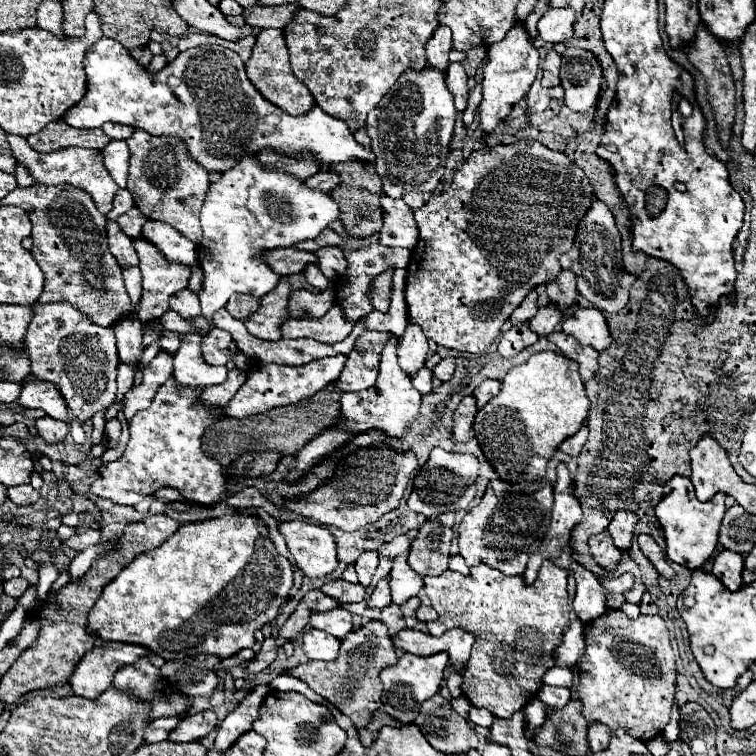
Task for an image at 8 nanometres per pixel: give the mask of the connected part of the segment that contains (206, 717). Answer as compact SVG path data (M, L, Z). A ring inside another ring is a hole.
M200 711L194 715L186 715L174 731L170 731L170 741L172 743L192 743L204 739L214 727L218 725L218 719L214 711Z

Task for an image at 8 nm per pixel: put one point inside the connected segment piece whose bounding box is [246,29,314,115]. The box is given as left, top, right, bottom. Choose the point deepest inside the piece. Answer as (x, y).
(269, 69)

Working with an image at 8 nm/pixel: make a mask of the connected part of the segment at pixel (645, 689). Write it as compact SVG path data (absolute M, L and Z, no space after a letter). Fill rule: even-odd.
M608 609L606 613L584 625L584 641L586 641L586 651L576 663L580 671L576 699L582 703L582 715L586 717L588 725L604 723L610 729L610 733L622 727L632 737L642 741L658 737L658 733L662 733L662 729L670 721L670 711L674 705L674 691L676 691L676 675L678 675L664 619L656 615L640 615L636 619L630 619L620 609Z

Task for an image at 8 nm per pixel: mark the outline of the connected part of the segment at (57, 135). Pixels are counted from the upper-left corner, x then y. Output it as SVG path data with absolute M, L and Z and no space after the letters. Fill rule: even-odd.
M62 119L52 121L40 133L26 137L26 141L36 151L52 151L64 147L86 147L86 149L104 149L112 139L102 129L76 129L66 125Z

